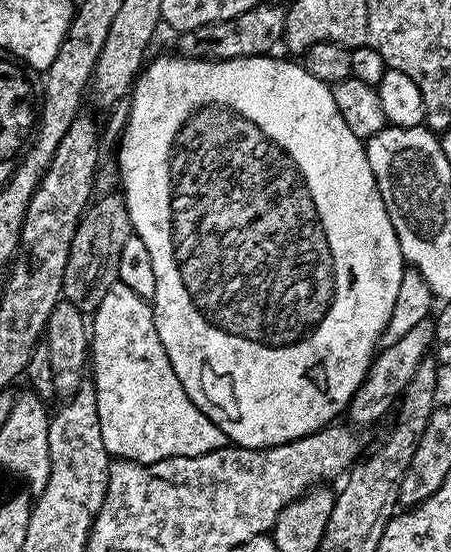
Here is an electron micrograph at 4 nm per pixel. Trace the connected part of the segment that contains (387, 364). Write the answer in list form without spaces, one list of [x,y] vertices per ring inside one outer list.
[[[426,319],[412,326],[404,338],[399,338],[397,342],[392,342],[392,346],[382,348],[370,362],[370,368],[366,371],[366,377],[361,386],[356,390],[356,394],[350,399],[348,409],[349,423],[354,426],[358,424],[374,424],[386,411],[393,409],[397,405],[403,390],[412,374],[416,374],[416,366],[420,366],[422,360],[431,355],[434,346],[434,320]]]

